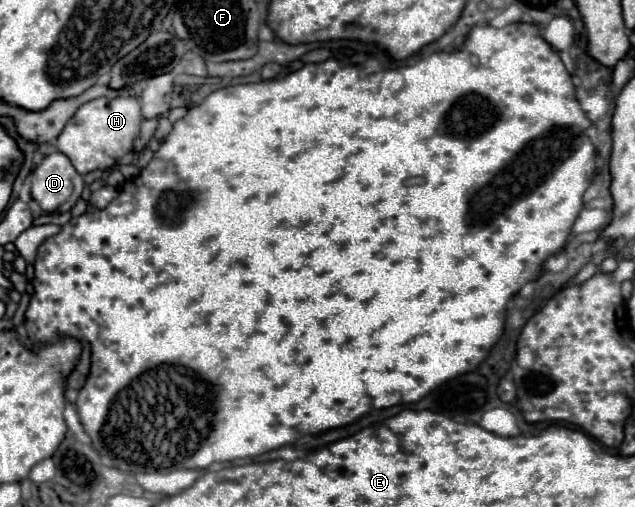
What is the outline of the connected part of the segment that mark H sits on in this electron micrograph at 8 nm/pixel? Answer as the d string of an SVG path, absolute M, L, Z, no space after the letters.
M131 96L117 98L95 98L77 108L77 112L67 122L65 130L57 138L57 148L69 156L71 164L79 174L89 174L93 170L111 168L121 156L133 150L133 142L141 128L141 102Z

